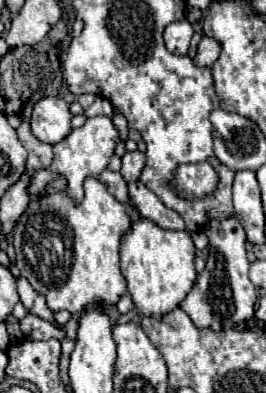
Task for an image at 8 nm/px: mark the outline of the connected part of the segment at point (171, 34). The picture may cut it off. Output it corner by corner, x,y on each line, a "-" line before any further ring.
182,19
182,21
174,21
164,29
164,41
166,41
166,49
176,53
176,55
186,55
188,47
190,47
190,39
192,39
194,31
192,25

